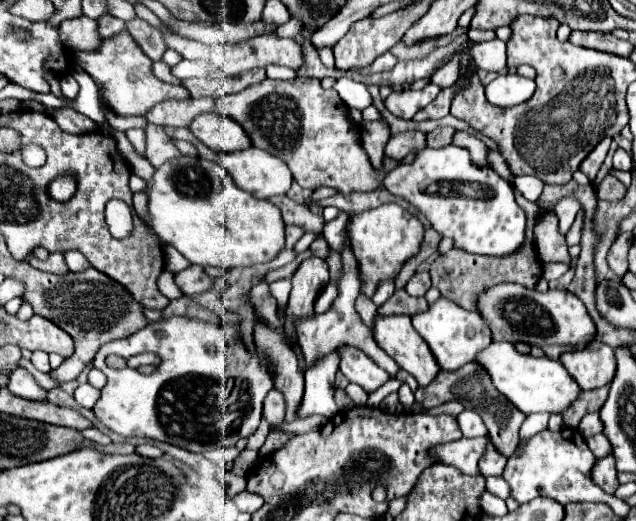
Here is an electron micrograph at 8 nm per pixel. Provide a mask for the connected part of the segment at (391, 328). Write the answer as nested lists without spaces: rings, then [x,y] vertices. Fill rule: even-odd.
[[[376,314],[374,340],[388,356],[398,362],[402,370],[412,374],[420,386],[428,386],[436,378],[436,372],[440,368],[436,360],[432,360],[428,344],[424,344],[424,340],[420,340],[412,328],[412,320],[408,316]]]

